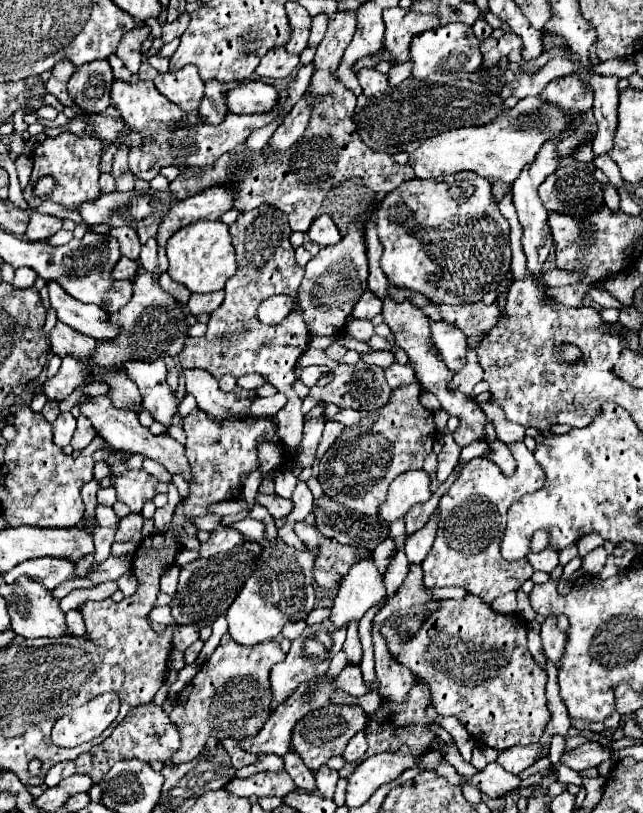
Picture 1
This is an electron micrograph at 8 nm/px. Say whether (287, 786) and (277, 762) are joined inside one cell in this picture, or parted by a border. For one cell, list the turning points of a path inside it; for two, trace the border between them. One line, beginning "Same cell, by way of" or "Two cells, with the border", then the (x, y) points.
Two cells, with the border (237, 777), (245, 778), (249, 775), (253, 776), (254, 774), (259, 774), (260, 772), (277, 772), (282, 771), (284, 769)

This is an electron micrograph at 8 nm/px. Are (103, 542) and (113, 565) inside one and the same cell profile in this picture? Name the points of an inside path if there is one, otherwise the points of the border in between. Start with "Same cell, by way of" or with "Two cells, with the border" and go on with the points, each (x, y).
Two cells, with the border (91, 570), (98, 568), (111, 553)

